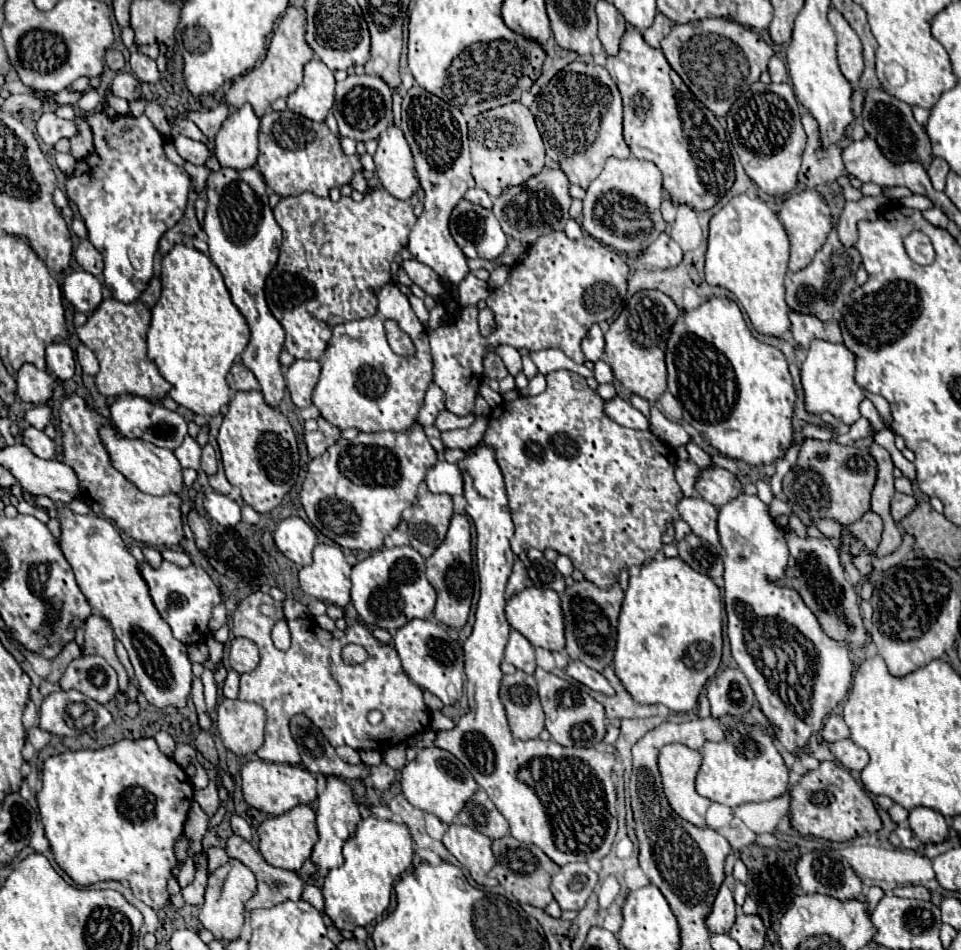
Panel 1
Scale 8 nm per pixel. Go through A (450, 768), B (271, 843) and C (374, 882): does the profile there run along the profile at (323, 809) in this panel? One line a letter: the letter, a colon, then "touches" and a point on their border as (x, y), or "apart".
A: apart
B: touches (317, 832)
C: touches (342, 849)

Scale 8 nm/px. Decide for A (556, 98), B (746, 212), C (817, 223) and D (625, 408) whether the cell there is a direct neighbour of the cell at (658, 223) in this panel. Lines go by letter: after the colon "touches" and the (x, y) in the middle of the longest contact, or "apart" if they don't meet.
A: touches (604, 166)
B: apart
C: apart
D: apart

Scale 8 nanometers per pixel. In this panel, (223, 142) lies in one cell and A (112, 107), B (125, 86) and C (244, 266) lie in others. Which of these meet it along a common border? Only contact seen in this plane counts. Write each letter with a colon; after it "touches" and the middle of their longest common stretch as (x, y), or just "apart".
A: apart
B: apart
C: touches (237, 169)

